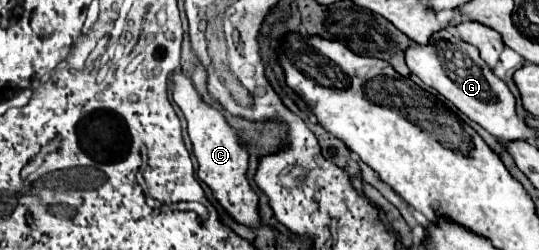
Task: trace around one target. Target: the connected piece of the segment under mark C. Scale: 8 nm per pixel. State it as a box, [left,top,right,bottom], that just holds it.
[174,72,260,226]

